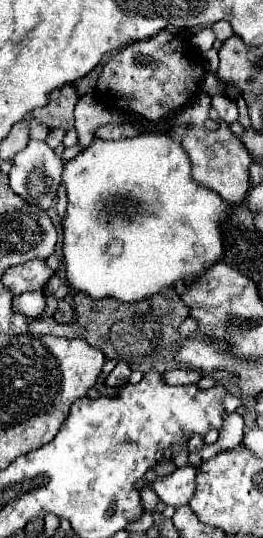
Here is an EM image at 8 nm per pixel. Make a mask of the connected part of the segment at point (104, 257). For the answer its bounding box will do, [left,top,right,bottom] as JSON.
[62,132,228,302]

